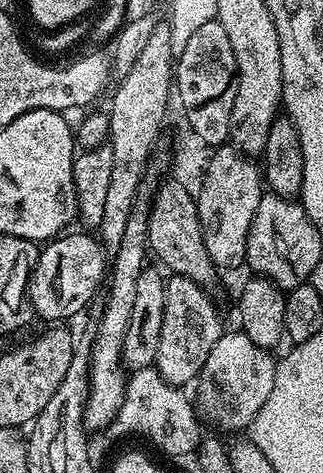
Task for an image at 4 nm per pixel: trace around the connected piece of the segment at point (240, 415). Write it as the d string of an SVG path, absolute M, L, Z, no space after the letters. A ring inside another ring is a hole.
M224 331L213 343L213 351L209 351L209 359L205 359L199 385L199 401L197 409L204 418L219 421L223 429L246 430L255 417L265 407L265 399L269 399L269 391L273 391L276 358L272 350L257 347L249 335L242 331Z

